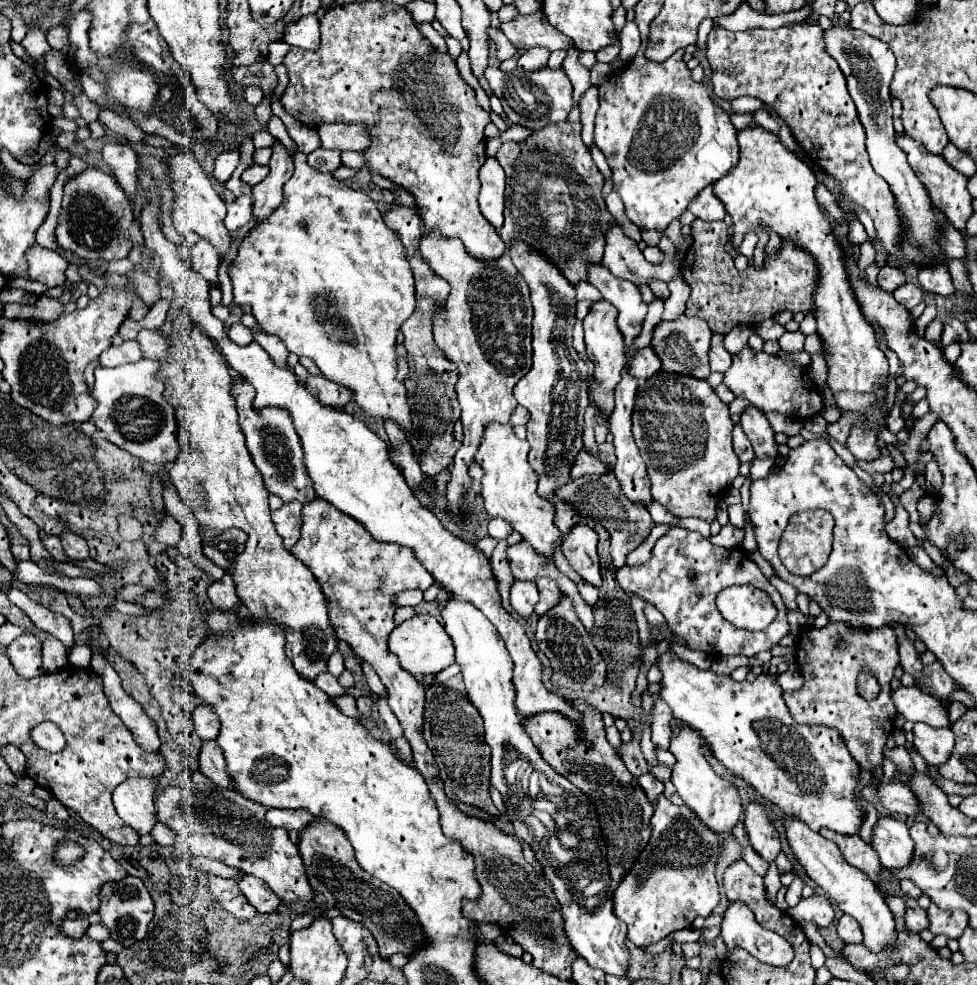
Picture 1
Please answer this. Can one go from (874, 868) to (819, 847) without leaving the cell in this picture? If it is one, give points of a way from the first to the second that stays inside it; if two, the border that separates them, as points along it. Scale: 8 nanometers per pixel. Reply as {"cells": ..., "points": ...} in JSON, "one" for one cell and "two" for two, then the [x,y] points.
{"cells":"two","points":[[819,832],[824,838],[832,840],[832,842],[837,844],[840,854],[848,864],[859,868],[873,880],[873,883],[877,883]]}

